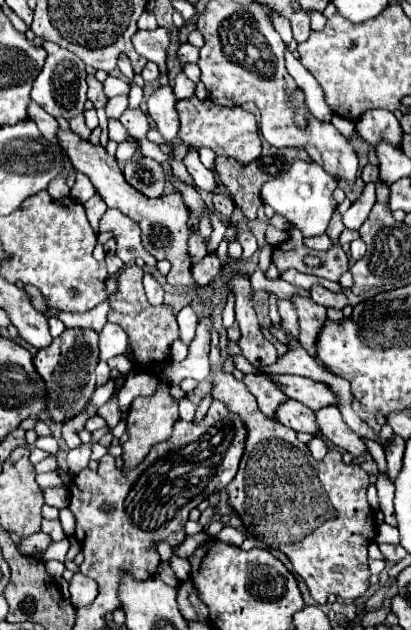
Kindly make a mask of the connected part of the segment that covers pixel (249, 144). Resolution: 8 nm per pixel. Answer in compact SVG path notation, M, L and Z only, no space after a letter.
M189 97L189 99L181 99L177 101L177 113L179 113L179 121L181 121L181 129L179 135L183 139L185 145L189 147L209 147L215 155L225 155L225 157L233 157L239 159L241 163L251 163L253 159L257 159L261 155L261 139L257 133L257 123L255 117L239 107L219 107L213 105L209 99L207 101L199 101L197 97Z

